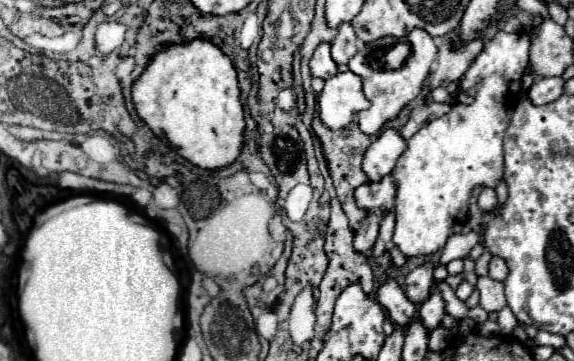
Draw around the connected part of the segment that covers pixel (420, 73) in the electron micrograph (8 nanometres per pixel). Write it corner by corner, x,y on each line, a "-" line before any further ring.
412,29
404,39
410,45
410,55
406,57
404,65
396,71
396,69
386,69
382,65
384,55
390,47
396,45
396,39
392,37
384,37
384,39
376,39
372,43
366,43
364,47
360,47
360,51
356,51
356,55
348,61
348,69
354,75
360,75
362,79
362,87
364,87
364,97
370,101
370,107
366,111
360,111
360,115
356,115
356,123
360,127
360,131
364,131
366,135
374,135
378,133
386,121
394,119
402,107
412,101
416,95
422,93
422,83
426,79
426,75
430,73
432,61
436,59
436,45
432,41
432,37
424,31
424,29

